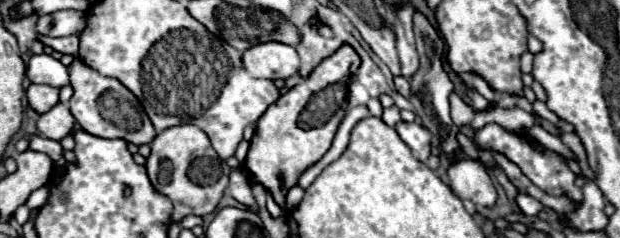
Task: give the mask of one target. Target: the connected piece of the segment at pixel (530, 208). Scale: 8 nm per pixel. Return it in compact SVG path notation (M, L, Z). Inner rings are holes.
M519 194L519 196L517 196L517 206L519 206L519 210L521 210L523 214L527 214L527 216L535 216L535 214L539 214L539 212L543 210L543 204L541 204L539 200L531 198L529 194Z

